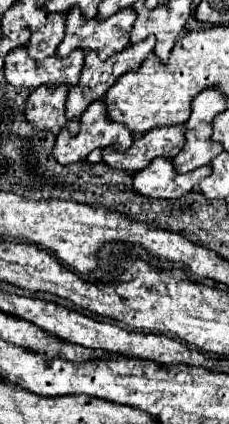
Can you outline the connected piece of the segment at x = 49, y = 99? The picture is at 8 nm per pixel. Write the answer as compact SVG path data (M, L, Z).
M61 83L59 87L37 87L27 97L25 117L35 125L35 129L59 131L67 127L73 133L79 131L79 121L65 117L65 99L69 87Z

